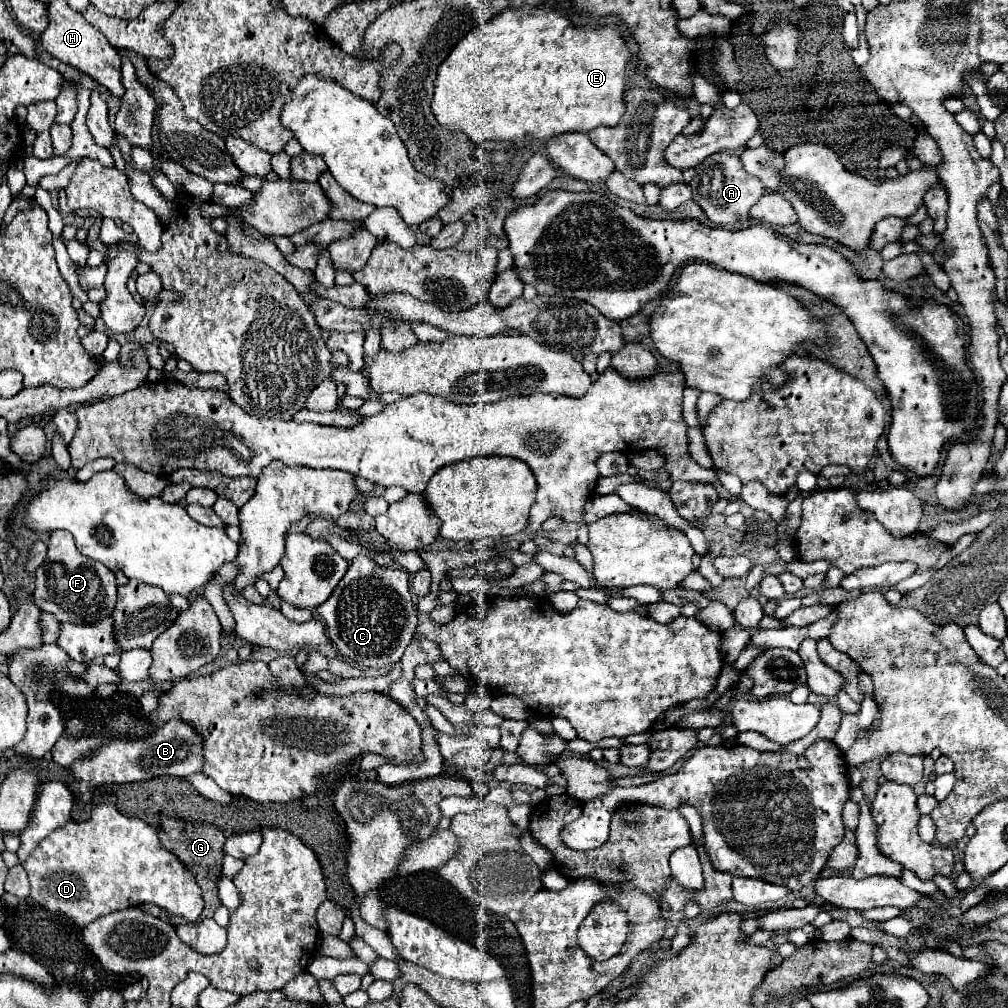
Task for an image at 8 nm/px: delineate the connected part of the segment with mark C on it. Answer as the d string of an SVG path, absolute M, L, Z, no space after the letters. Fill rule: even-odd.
M363 555L351 561L333 595L321 603L317 611L325 621L329 639L345 659L377 669L387 669L399 663L417 627L415 605L409 591L409 573L399 567L379 567Z

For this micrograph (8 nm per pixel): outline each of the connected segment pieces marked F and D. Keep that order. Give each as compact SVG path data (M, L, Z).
M53 531L49 537L47 559L37 567L35 581L35 603L41 611L53 613L59 621L67 623L97 623L111 615L117 599L115 575L101 563L87 559L75 547L69 531Z
M95 805L89 821L69 821L65 827L61 827L61 831L45 837L37 845L33 855L29 855L27 875L33 887L33 899L49 911L63 913L79 927L85 927L107 913L135 907L141 903L153 903L173 915L181 915L189 921L195 921L203 911L203 899L195 877L189 869L183 867L183 863L179 863L173 853L161 847L157 833L157 827L145 823L143 819L123 815L115 805Z

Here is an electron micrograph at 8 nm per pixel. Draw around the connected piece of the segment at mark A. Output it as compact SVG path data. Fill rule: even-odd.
M731 153L711 155L701 165L697 165L689 185L693 189L693 199L699 203L699 207L705 211L705 215L715 225L735 223L737 219L747 219L749 217L749 209L763 195L761 183L757 183L757 179L753 179L741 167L741 159L737 159L737 155L731 155Z

